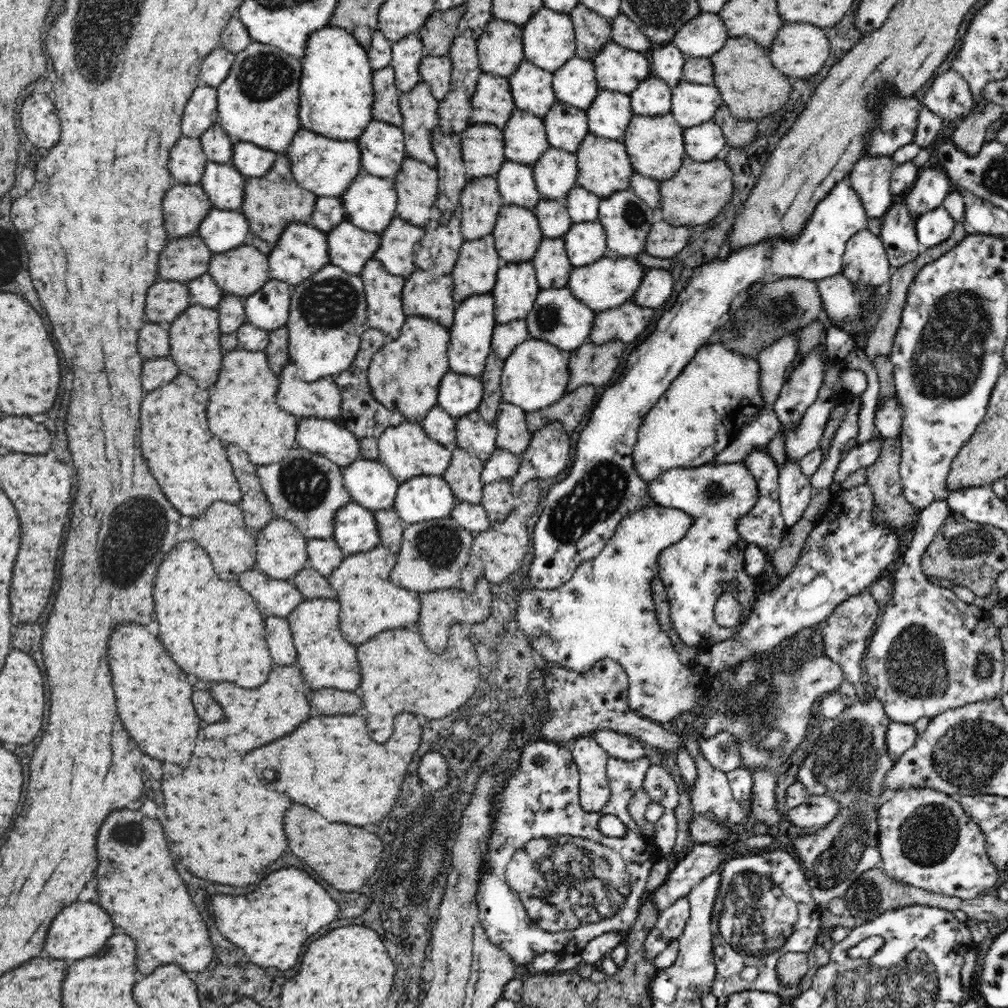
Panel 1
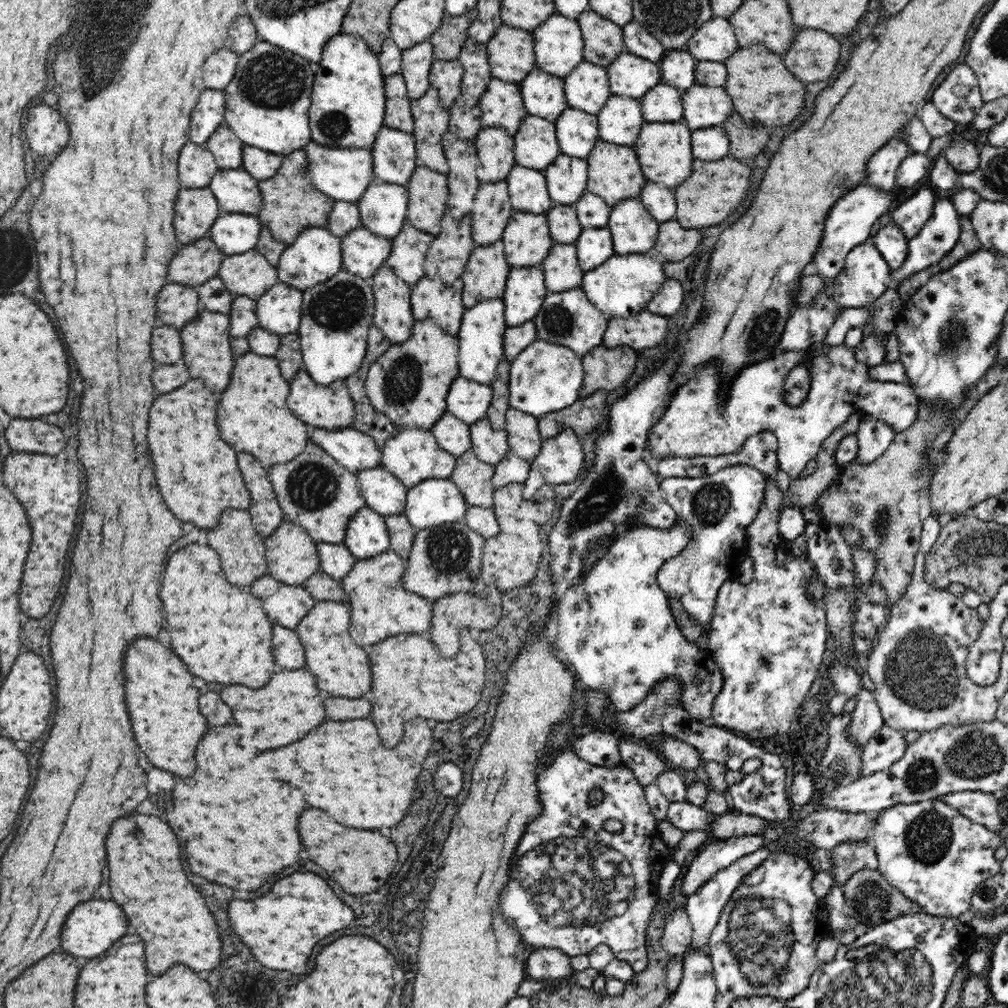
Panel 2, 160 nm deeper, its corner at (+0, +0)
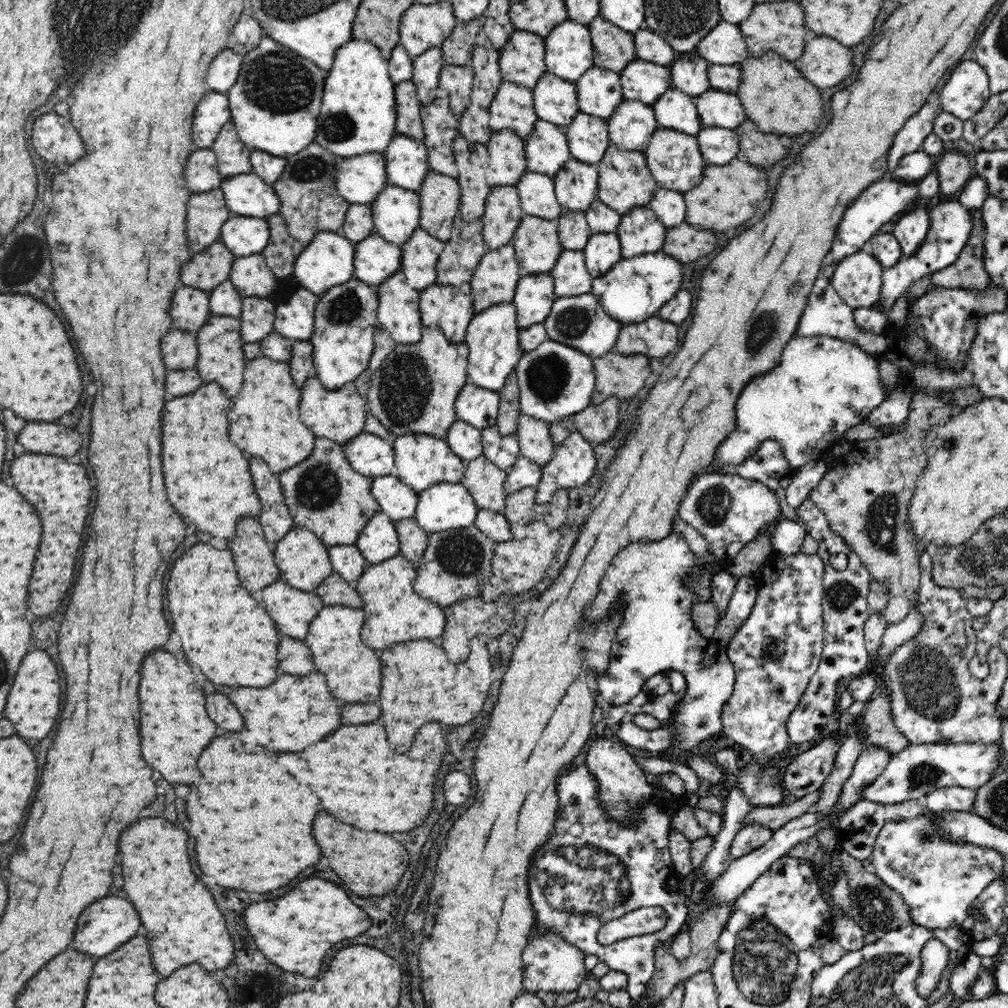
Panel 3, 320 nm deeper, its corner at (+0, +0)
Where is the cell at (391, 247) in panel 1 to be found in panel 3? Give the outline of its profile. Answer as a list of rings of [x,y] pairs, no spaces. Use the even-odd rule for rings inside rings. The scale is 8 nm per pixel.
[[[418,229],[402,246],[400,273],[407,283],[420,293],[437,284],[437,262],[447,241],[438,240],[423,229]]]

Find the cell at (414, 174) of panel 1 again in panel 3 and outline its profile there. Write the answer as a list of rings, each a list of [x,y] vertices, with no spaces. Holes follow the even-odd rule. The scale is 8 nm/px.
[[[430,170],[418,193],[420,229],[438,240],[447,241],[451,238],[461,205],[461,188],[457,179]]]

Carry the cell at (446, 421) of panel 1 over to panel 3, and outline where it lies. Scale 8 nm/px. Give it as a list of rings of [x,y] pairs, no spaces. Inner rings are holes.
[[[454,421],[444,440],[463,462],[472,462],[484,454],[482,431],[467,422]]]

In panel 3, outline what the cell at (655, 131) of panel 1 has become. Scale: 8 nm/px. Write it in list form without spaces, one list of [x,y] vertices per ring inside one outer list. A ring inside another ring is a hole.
[[[658,128],[652,133],[644,153],[650,172],[662,189],[685,193],[703,181],[703,172],[708,163],[700,152],[697,137],[672,129]]]

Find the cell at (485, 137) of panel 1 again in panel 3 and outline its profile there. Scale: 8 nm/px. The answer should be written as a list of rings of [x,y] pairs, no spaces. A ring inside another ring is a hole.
[[[508,129],[494,132],[490,140],[489,165],[485,172],[489,185],[515,187],[527,171],[525,140]]]

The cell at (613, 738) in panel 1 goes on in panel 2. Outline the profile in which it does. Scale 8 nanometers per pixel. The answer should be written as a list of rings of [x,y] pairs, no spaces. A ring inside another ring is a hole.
[[[620,738],[619,747],[624,766],[632,770],[642,786],[655,783],[660,774],[674,770],[673,765],[660,759],[649,746]]]

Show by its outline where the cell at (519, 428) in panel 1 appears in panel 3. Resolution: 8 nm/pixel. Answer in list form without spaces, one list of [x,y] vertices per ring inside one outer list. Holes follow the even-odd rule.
[[[521,414],[518,419],[516,436],[520,441],[522,457],[528,458],[542,468],[552,462],[559,446],[556,446],[554,439],[552,439],[548,423]]]

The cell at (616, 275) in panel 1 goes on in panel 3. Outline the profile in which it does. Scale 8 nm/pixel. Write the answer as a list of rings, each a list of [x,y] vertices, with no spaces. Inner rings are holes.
[[[663,250],[637,257],[620,259],[603,277],[592,279],[592,294],[598,299],[608,316],[623,324],[633,325],[658,316],[659,310],[676,293],[685,288],[682,262]]]

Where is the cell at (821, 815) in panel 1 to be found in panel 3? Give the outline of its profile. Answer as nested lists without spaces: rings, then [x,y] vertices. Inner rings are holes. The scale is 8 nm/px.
[[[1001,741],[992,744],[978,742],[943,745],[942,743],[909,744],[908,748],[891,755],[884,772],[863,790],[861,796],[864,800],[880,804],[896,804],[904,800],[917,800],[928,792],[944,786],[978,789],[994,776],[1005,756]]]

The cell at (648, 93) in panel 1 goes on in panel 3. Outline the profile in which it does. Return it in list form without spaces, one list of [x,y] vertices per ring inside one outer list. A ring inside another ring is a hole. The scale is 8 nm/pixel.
[[[671,88],[651,104],[660,128],[696,137],[704,128],[694,98]]]

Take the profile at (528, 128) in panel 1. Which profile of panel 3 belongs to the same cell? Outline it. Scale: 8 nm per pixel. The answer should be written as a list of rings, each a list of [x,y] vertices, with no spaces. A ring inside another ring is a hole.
[[[542,119],[525,140],[525,153],[528,171],[551,177],[573,158],[564,129]]]

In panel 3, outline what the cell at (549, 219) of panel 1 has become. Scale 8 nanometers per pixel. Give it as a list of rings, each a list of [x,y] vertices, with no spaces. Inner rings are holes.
[[[564,211],[560,218],[557,218],[558,234],[562,246],[566,250],[585,249],[586,243],[592,235],[585,212],[582,211]]]

